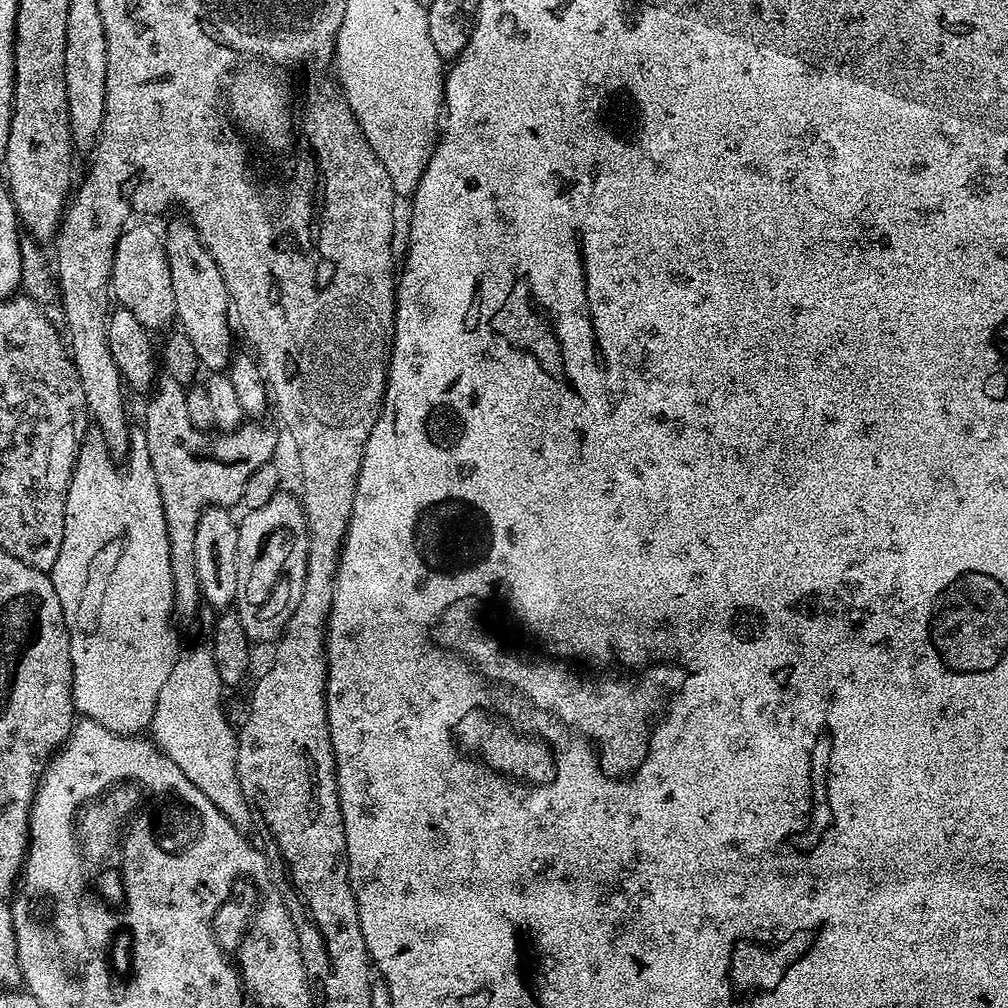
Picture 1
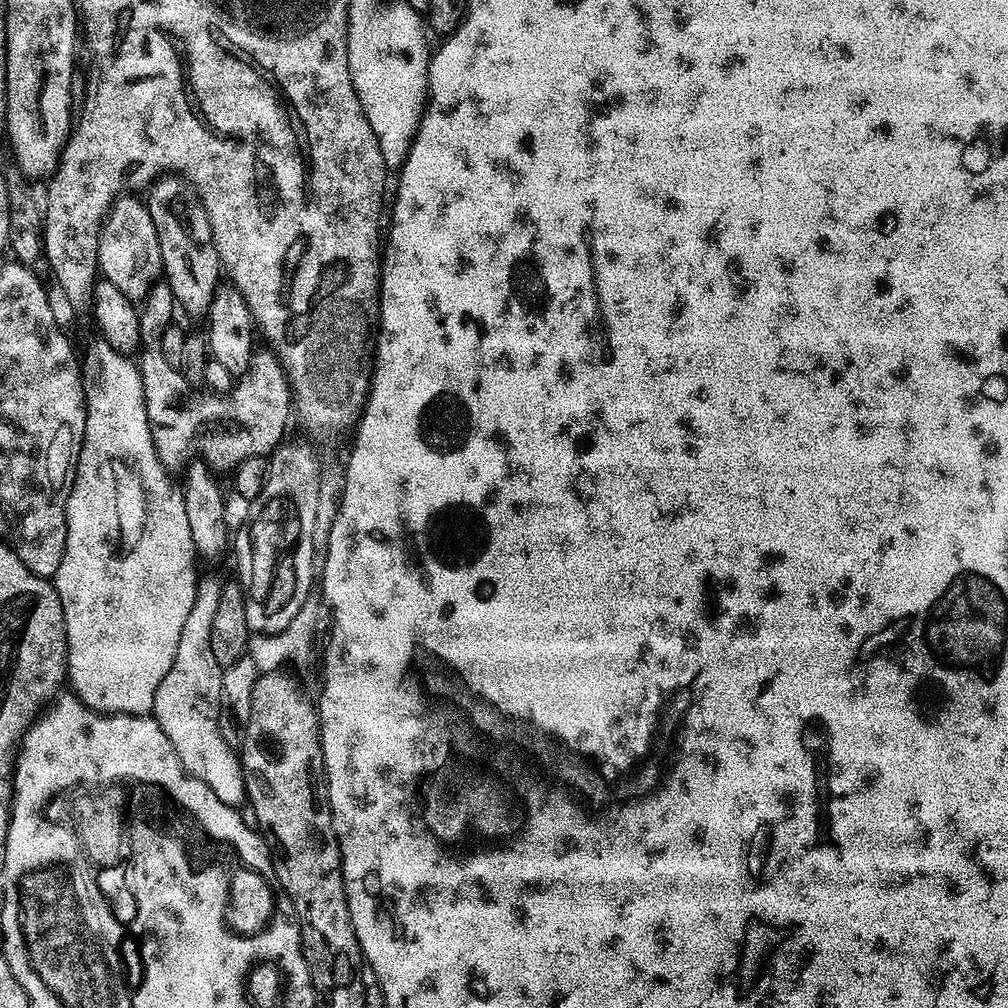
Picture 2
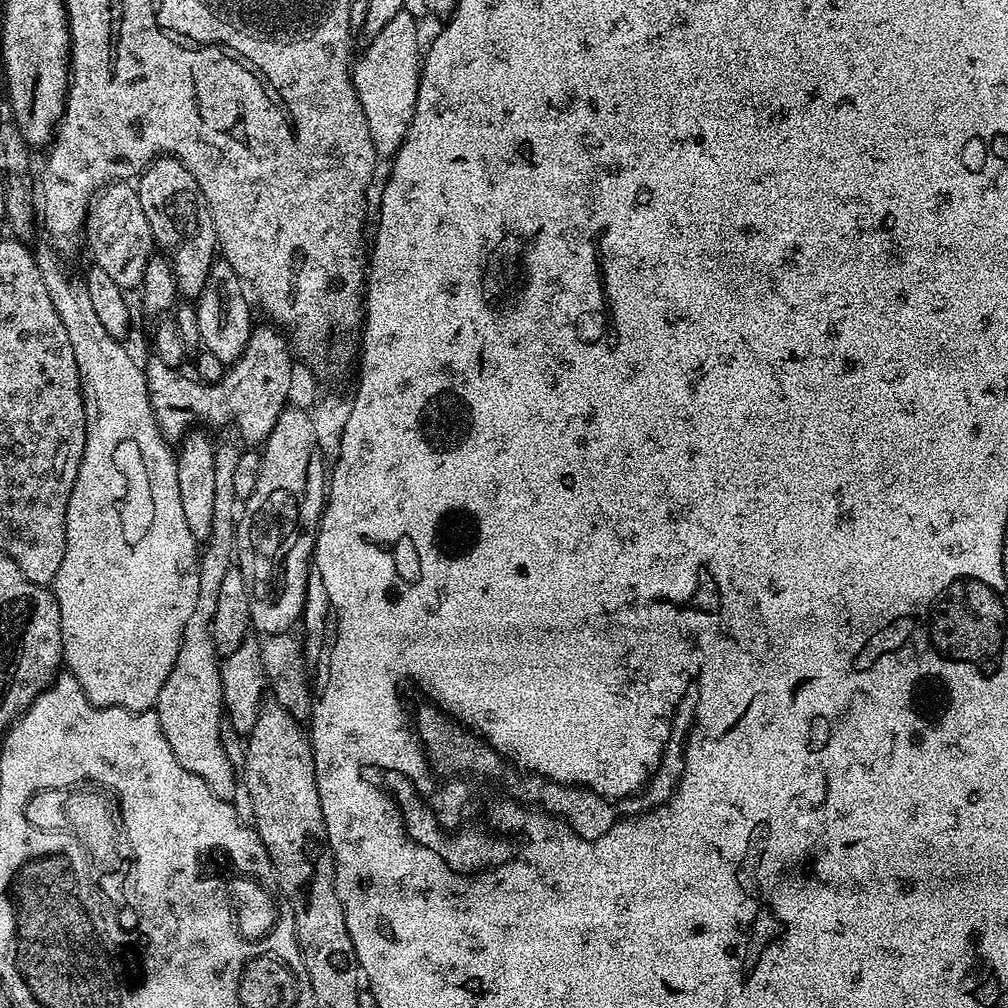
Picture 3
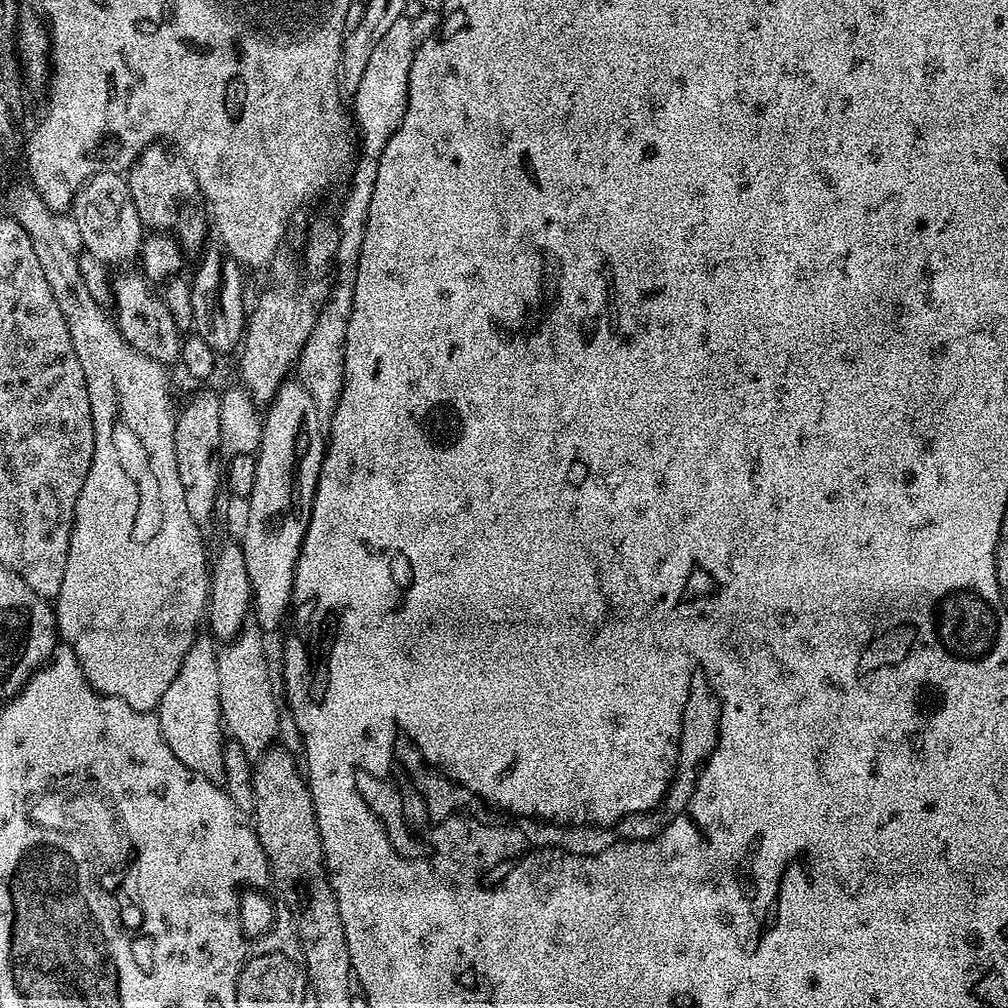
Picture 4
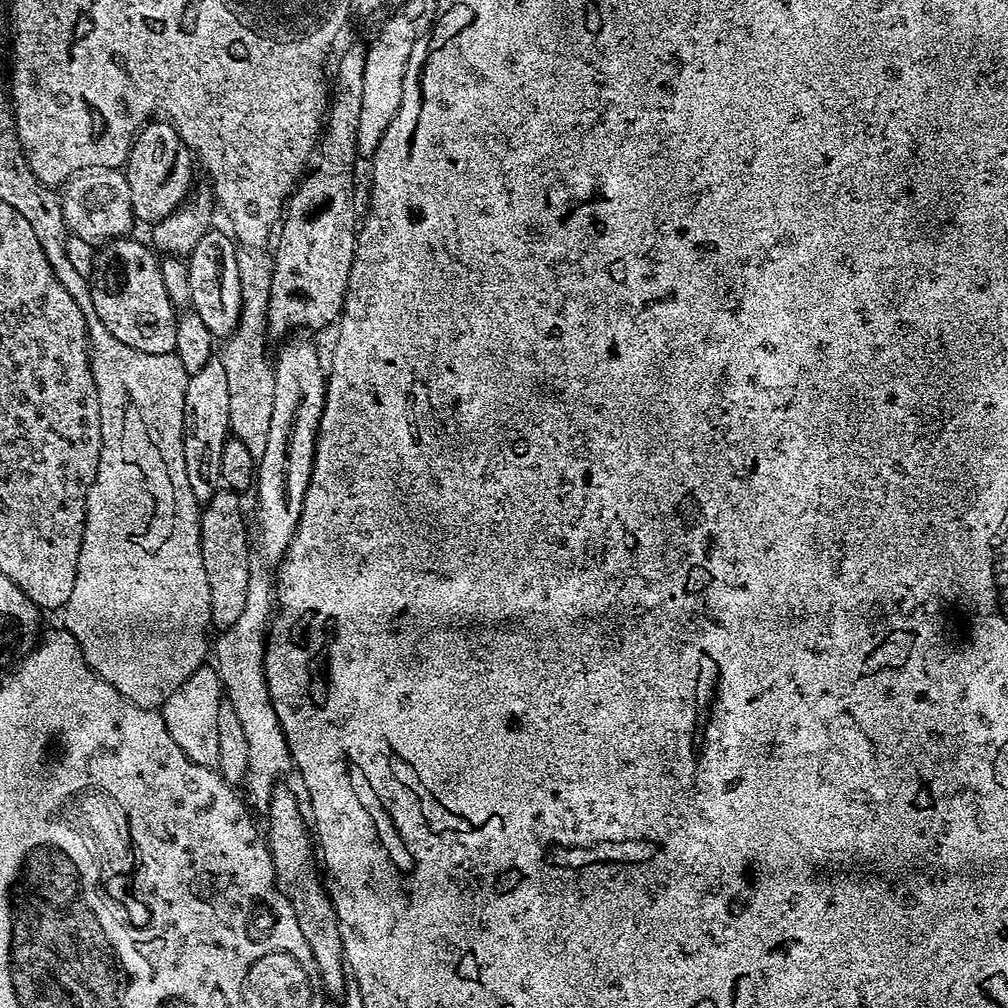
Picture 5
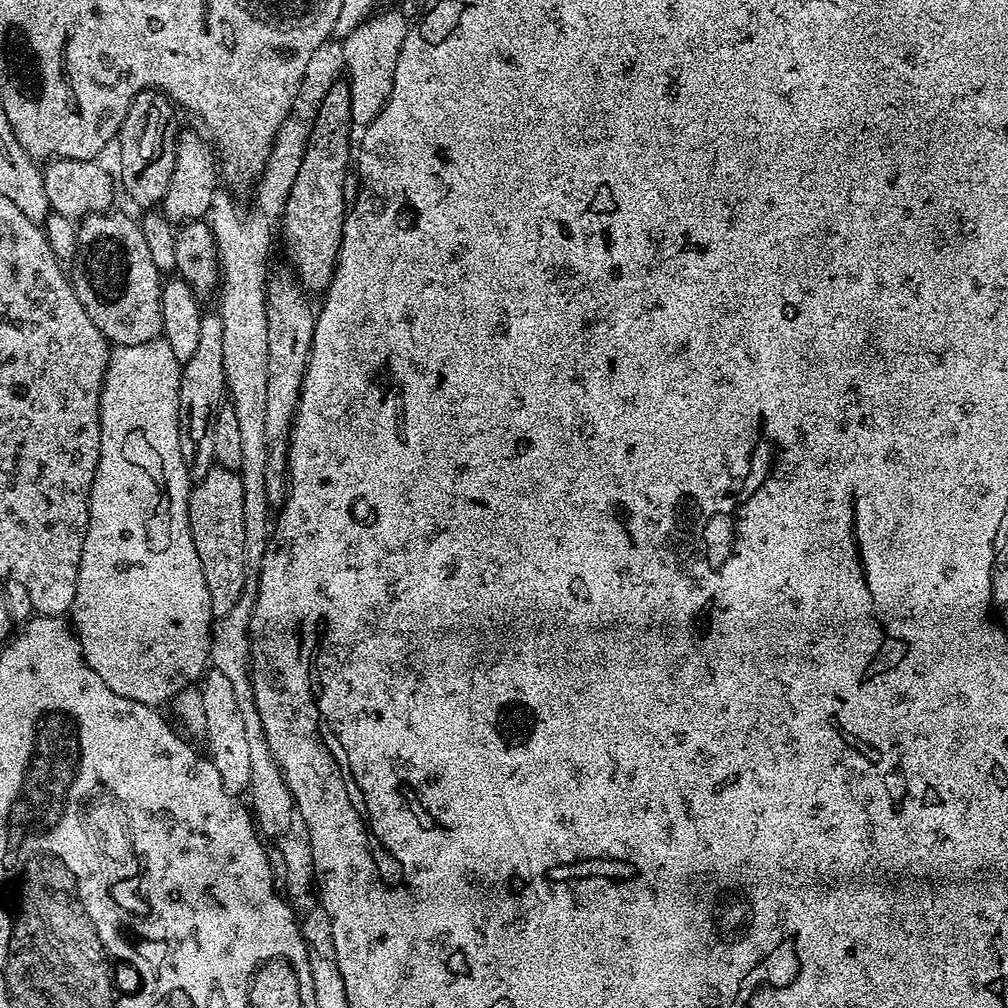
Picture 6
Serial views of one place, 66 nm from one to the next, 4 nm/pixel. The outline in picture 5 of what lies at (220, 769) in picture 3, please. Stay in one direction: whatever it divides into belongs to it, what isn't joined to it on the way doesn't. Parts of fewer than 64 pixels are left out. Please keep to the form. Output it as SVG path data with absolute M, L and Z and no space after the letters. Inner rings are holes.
M201 666L193 670L162 705L166 730L170 738L178 742L178 750L182 750L182 754L186 754L186 758L192 762L207 768L216 768L218 765L218 710L221 703L219 674L215 667Z

